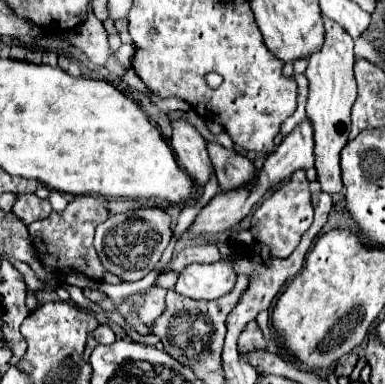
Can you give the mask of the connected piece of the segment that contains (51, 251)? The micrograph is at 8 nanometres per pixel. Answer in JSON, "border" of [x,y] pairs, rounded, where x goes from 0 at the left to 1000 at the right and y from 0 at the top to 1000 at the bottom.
{"border":[[[192,510],[171,547],[161,552],[135,552],[119,573],[99,573],[83,578],[73,589],[78,604],[78,625],[88,641],[88,661],[104,667],[109,693],[130,698],[145,714],[166,714],[177,703],[203,703],[208,714],[218,714],[223,724],[244,729],[244,734],[281,734],[281,740],[312,740],[317,724],[281,714],[281,703],[255,682],[249,651],[239,641],[244,625],[244,599],[260,578],[270,578],[286,552],[275,542],[275,516],[270,510]]]}

